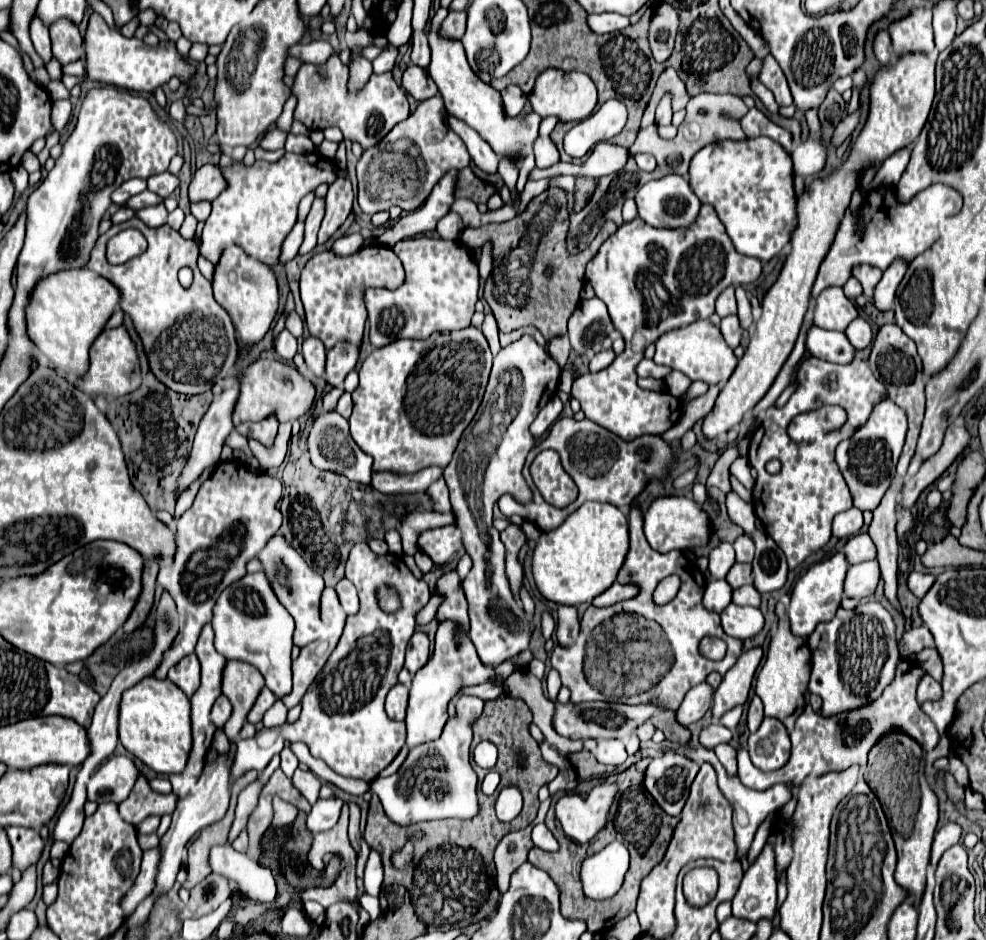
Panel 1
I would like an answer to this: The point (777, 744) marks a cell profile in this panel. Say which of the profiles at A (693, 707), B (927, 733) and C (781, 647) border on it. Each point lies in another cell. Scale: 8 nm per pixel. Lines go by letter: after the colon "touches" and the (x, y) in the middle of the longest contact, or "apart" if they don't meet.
A: apart
B: touches (774, 770)
C: touches (780, 721)

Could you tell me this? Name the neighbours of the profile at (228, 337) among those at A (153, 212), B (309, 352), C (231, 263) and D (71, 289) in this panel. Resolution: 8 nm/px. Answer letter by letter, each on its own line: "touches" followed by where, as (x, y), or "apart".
A: touches (149, 225)
B: apart
C: touches (228, 314)
D: touches (108, 281)

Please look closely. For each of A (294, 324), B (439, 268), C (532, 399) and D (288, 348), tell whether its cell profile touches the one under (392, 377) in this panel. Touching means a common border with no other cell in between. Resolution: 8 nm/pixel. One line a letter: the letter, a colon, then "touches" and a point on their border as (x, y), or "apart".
A: apart
B: touches (419, 339)
C: touches (474, 414)
D: apart

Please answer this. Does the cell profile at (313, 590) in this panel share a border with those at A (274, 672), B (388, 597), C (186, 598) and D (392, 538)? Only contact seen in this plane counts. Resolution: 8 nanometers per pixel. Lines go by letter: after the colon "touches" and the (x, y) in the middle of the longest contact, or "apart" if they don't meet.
A: touches (281, 604)
B: apart
C: touches (264, 544)
D: apart

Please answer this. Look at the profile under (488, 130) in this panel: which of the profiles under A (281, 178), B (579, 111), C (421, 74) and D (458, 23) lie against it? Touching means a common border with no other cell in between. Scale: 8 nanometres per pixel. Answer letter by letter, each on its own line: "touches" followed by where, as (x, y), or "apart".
A: apart
B: touches (536, 113)
C: touches (433, 80)
D: touches (439, 29)

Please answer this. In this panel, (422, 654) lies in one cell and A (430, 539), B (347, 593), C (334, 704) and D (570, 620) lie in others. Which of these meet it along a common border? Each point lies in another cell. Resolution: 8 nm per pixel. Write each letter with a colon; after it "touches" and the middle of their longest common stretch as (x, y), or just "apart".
A: apart
B: apart
C: touches (406, 647)
D: apart

